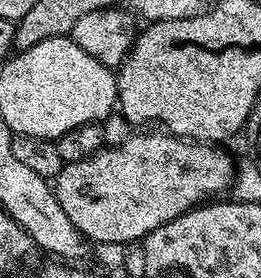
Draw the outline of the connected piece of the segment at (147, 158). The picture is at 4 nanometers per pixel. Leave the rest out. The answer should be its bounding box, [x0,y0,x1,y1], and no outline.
[52,128,235,244]

